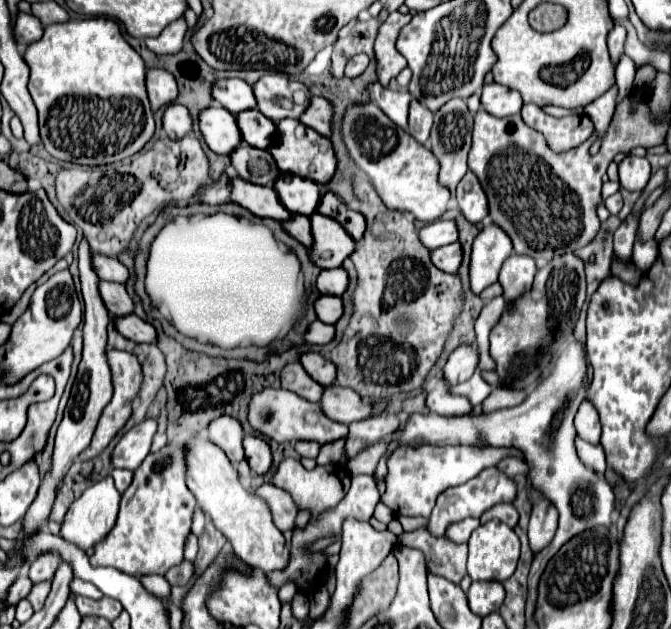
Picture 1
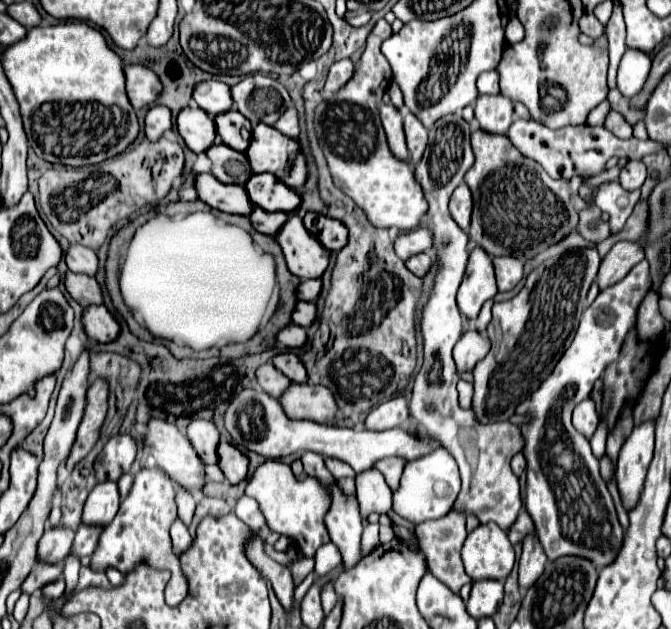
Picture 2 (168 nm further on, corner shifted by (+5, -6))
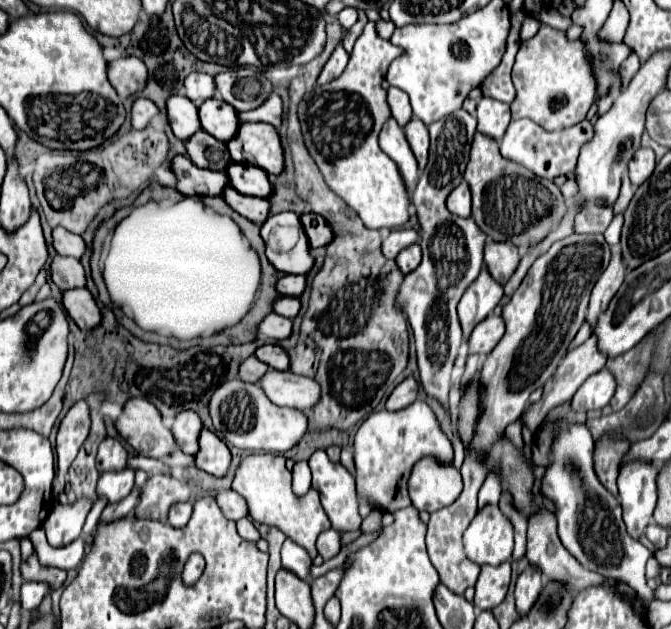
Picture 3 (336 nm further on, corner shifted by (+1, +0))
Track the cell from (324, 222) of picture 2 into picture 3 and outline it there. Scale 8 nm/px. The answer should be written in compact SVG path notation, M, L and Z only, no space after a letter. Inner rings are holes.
M309 212L309 214L303 214L301 216L301 224L303 224L303 230L307 234L307 240L309 240L309 246L311 248L319 248L319 246L327 246L329 240L331 240L331 228L327 228L327 222Z

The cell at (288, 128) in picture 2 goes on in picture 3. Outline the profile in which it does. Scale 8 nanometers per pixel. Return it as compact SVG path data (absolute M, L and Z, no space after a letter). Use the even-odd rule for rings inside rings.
M277 94L269 96L261 106L247 110L247 112L237 112L237 118L241 122L267 122L275 128L281 126L281 114L283 114L283 104Z

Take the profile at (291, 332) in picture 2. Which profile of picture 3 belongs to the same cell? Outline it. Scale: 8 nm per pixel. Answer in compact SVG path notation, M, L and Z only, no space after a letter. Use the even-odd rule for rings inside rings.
M273 312L267 314L259 326L257 326L257 336L259 336L259 344L261 342L279 342L281 338L287 338L291 334L291 320L289 318L281 318L275 316Z

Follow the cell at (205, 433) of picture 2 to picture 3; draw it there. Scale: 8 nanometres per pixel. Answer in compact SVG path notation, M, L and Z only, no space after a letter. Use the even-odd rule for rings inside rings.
M183 410L175 416L171 432L177 446L185 454L195 454L195 448L199 448L199 444L195 444L195 436L199 436L199 428L203 428L203 424L195 412Z

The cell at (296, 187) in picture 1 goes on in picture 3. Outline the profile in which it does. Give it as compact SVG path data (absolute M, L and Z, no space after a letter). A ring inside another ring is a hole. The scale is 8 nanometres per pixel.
M229 164L225 174L229 178L229 186L235 188L239 194L267 198L273 192L267 174L259 168L251 168L249 164Z

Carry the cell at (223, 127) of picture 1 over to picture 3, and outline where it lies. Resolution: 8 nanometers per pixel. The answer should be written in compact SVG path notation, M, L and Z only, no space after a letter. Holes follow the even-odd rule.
M173 94L167 98L167 118L169 118L169 126L171 126L173 134L179 140L187 140L187 136L191 136L191 132L199 130L197 108L185 96Z

